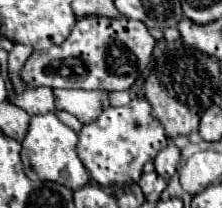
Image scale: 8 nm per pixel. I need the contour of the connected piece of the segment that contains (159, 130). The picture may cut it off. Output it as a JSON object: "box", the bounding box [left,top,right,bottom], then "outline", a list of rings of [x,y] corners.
{"box":[75,97,167,187],"outline":[[[133,97],[129,105],[105,107],[105,111],[101,111],[93,123],[83,123],[81,131],[77,133],[79,141],[75,151],[97,185],[123,187],[137,183],[143,173],[143,165],[147,161],[153,161],[155,155],[167,145],[163,125],[151,115],[151,109],[153,107],[147,99]]]}

